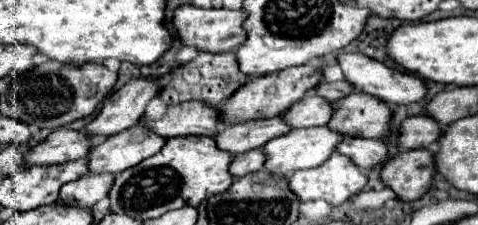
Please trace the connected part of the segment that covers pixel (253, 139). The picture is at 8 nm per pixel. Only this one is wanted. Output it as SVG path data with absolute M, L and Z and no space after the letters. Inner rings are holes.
M282 116L266 118L266 120L250 120L244 124L232 124L218 132L216 144L226 152L238 154L254 148L262 148L266 142L290 132L290 126Z

